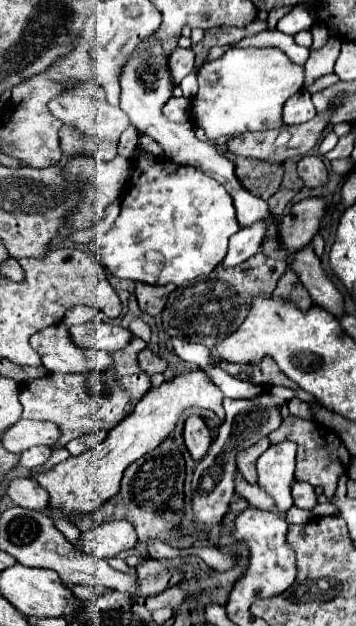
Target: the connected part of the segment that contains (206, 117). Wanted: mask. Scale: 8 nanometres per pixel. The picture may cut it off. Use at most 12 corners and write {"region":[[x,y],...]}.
{"region":[[276,47],[228,49],[198,71],[208,141],[282,123],[304,69]]}

